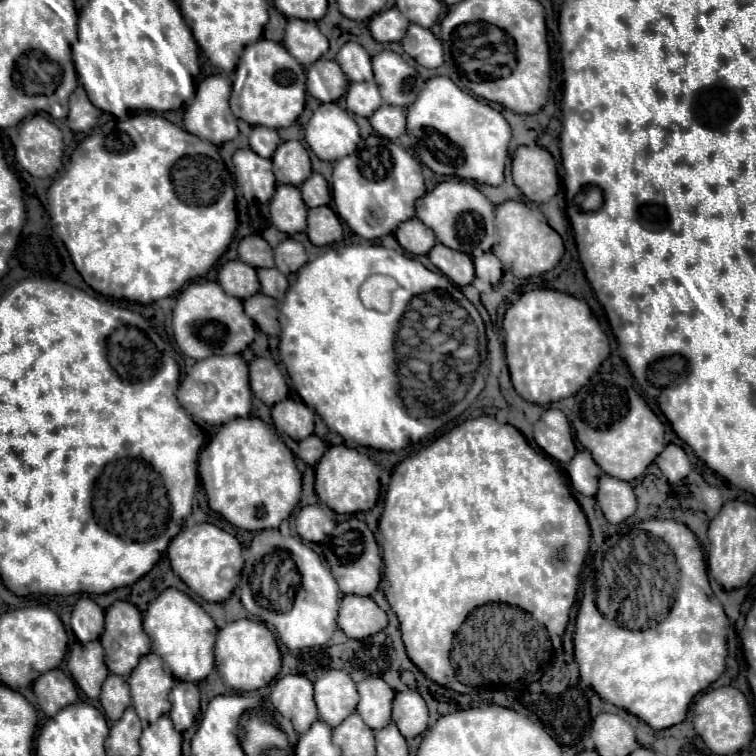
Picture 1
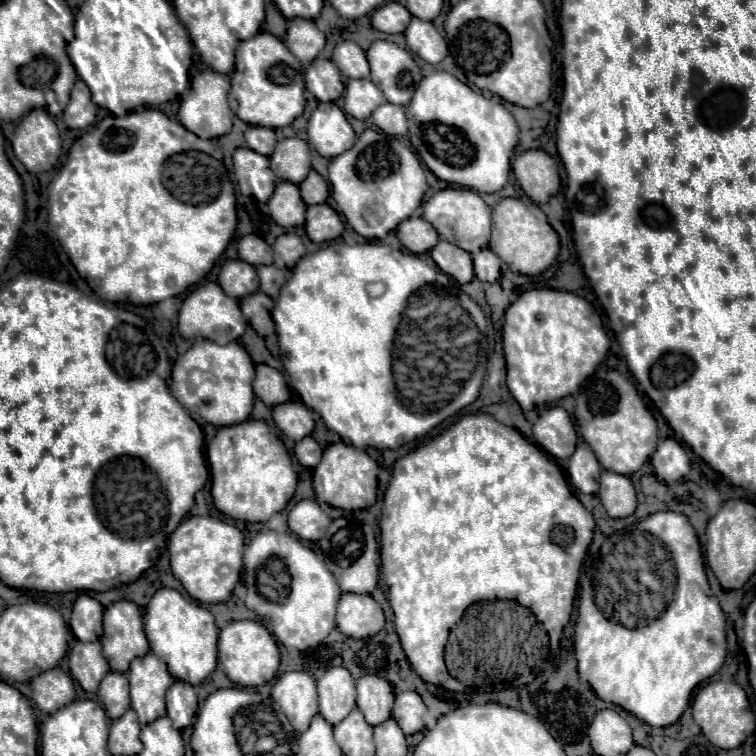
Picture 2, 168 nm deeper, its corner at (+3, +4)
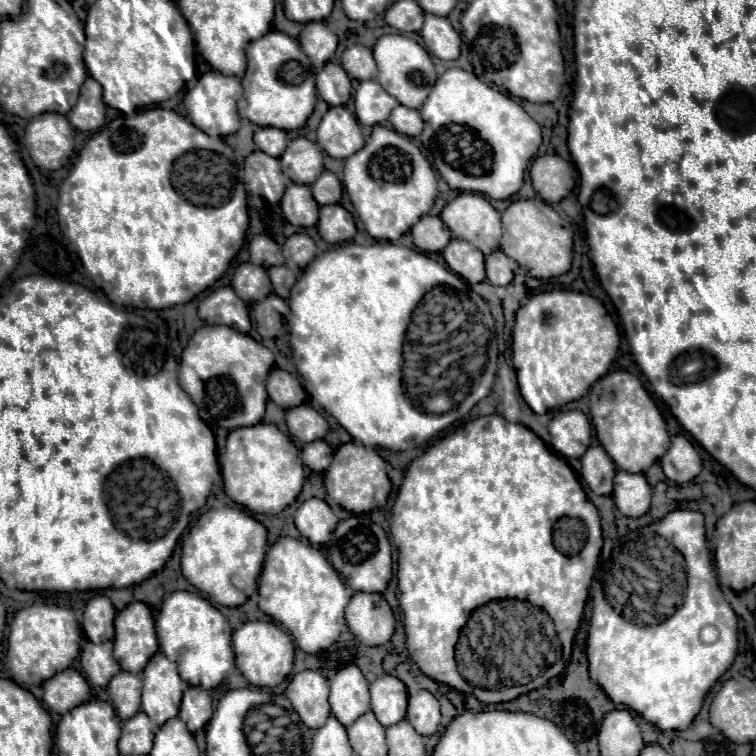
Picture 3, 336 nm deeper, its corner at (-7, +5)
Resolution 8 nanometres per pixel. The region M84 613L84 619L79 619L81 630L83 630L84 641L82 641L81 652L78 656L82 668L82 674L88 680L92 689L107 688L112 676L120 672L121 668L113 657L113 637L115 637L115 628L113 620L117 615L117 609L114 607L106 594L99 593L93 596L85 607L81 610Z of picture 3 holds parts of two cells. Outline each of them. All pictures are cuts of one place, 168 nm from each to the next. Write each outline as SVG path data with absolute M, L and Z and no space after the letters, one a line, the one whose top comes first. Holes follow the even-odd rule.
M99 593L95 597L93 596L85 604L81 613L84 613L84 619L81 617L79 619L84 639L92 641L92 643L113 640L115 637L113 620L117 615L117 609L106 594Z
M84 639L78 659L82 674L92 689L107 688L112 676L121 670L113 657L113 640L92 643L92 641Z

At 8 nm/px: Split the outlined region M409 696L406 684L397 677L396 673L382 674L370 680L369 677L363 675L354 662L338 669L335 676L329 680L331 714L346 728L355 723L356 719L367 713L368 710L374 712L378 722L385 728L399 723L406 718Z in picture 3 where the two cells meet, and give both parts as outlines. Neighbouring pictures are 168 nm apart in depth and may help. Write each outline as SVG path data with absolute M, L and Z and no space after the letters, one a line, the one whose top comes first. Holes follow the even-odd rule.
M354 662L338 669L329 680L331 714L346 728L371 710L369 682L369 677Z
M396 673L370 680L369 695L371 710L383 727L388 728L406 718L410 694Z

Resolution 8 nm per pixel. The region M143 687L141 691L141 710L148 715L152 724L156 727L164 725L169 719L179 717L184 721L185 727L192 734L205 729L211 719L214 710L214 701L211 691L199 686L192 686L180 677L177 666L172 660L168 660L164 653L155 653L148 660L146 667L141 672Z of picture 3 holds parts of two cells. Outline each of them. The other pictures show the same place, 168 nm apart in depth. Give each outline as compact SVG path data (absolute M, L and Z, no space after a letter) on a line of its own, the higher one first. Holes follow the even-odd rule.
M155 653L141 672L141 710L156 727L179 714L181 696L190 687L164 653Z
M199 686L188 687L181 696L181 705L177 717L184 721L185 727L192 734L205 729L214 710L211 691Z

